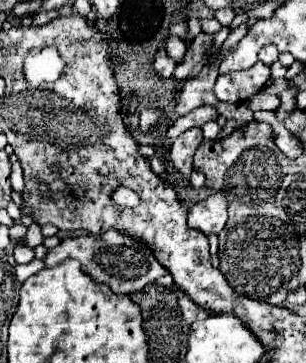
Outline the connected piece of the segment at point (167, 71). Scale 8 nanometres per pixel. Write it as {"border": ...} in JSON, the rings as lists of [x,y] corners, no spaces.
{"border":[[[166,49],[156,51],[154,69],[156,69],[156,73],[158,73],[158,75],[162,75],[162,77],[172,77],[172,73],[174,73],[176,65],[178,65],[178,63],[176,63],[168,53],[166,53]]]}

